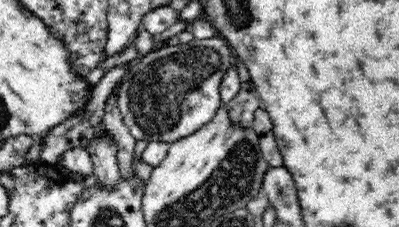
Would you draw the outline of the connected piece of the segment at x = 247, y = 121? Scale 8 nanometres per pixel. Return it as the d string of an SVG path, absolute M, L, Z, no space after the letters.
M250 79L241 81L238 94L224 104L232 123L242 125L243 128L253 128L254 112L263 108L262 99L254 88Z

